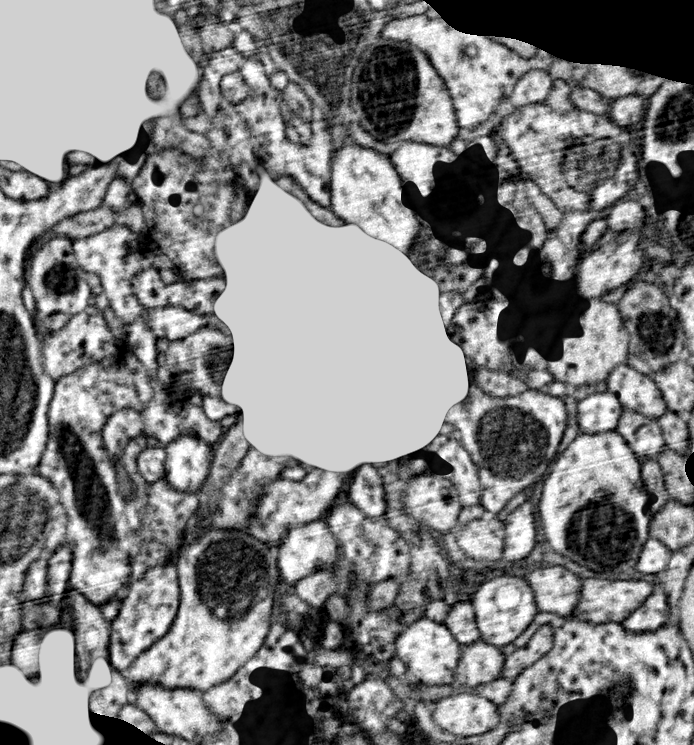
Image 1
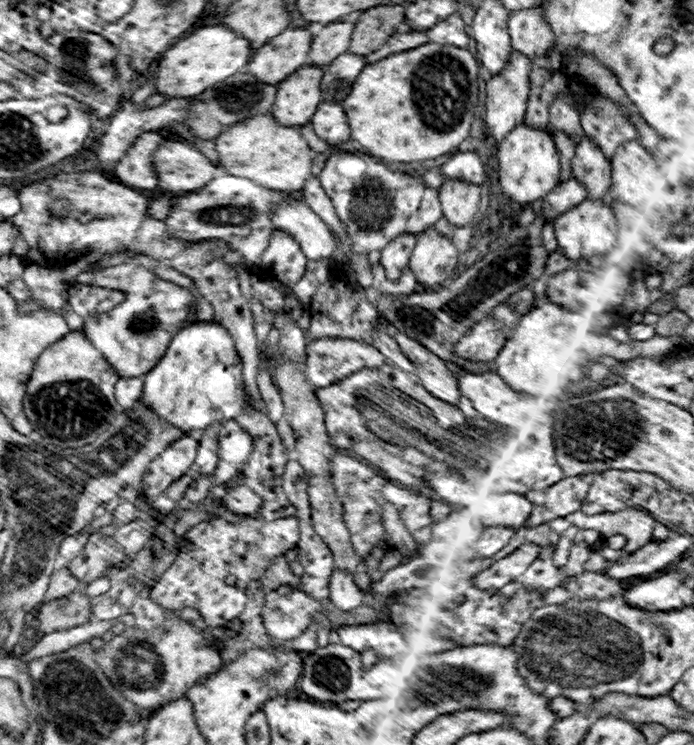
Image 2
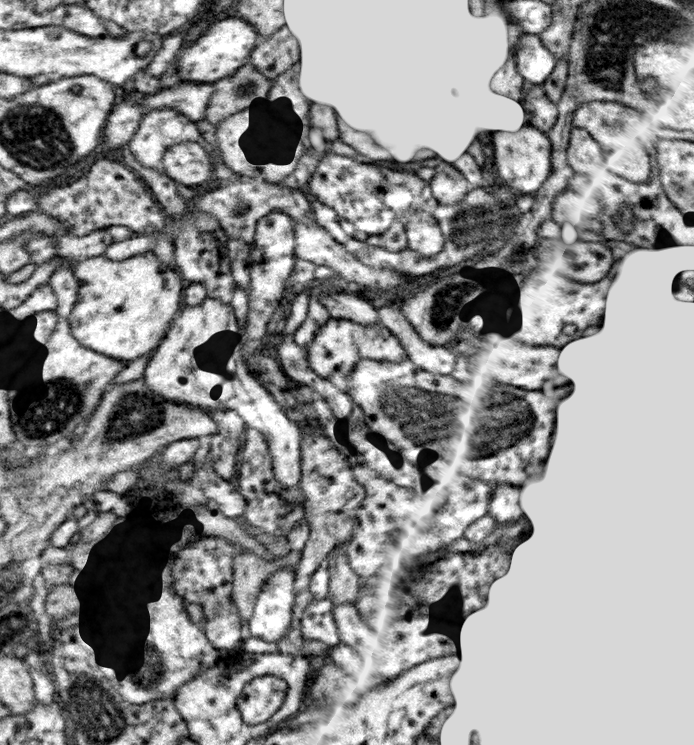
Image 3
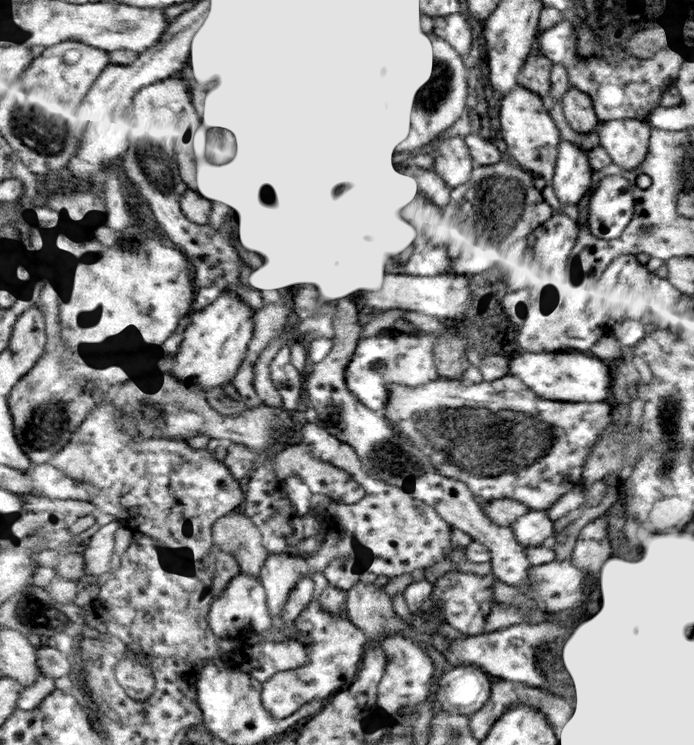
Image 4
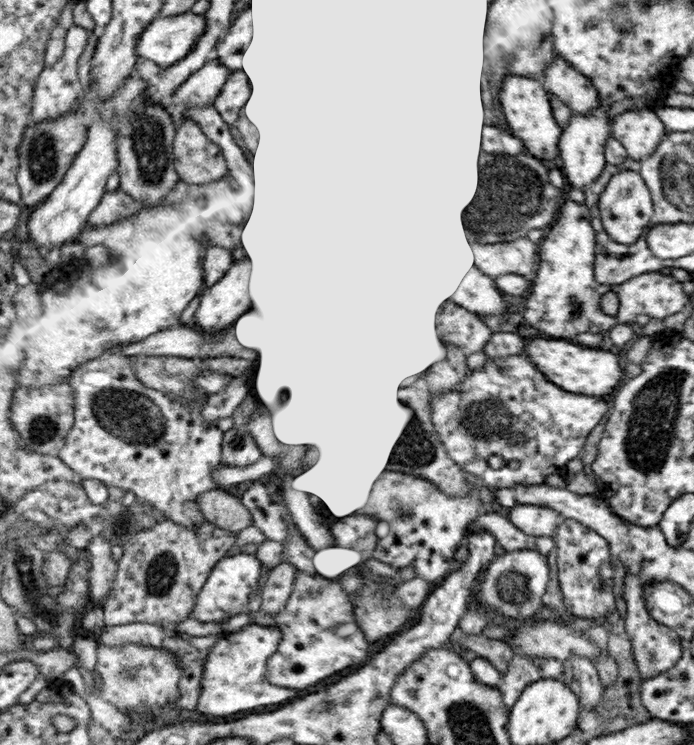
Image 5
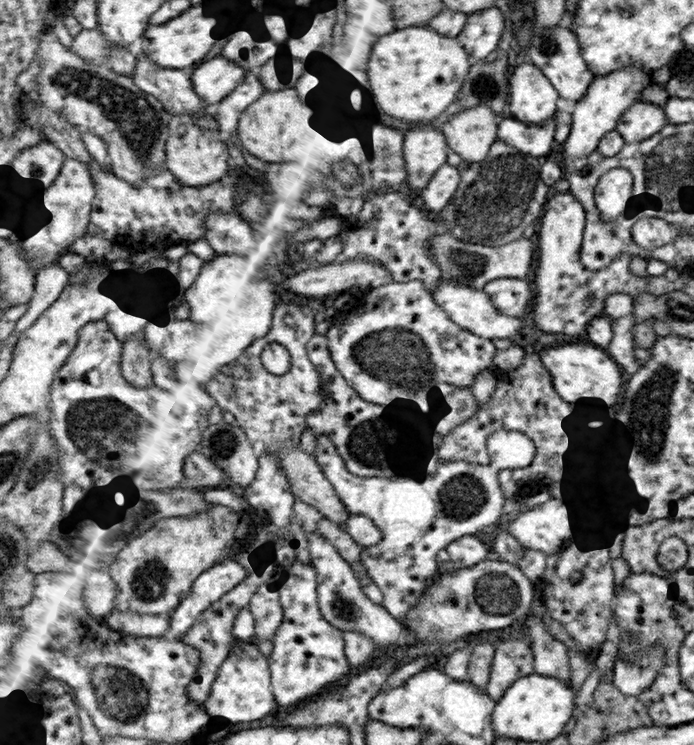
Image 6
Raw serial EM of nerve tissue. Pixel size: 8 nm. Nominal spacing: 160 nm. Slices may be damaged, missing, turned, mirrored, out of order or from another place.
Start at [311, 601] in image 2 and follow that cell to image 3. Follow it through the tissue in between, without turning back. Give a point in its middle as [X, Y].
[272, 618]

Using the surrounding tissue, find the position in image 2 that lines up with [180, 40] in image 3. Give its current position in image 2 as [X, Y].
[175, 51]

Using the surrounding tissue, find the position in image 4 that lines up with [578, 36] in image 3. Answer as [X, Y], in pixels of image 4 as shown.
[585, 14]

